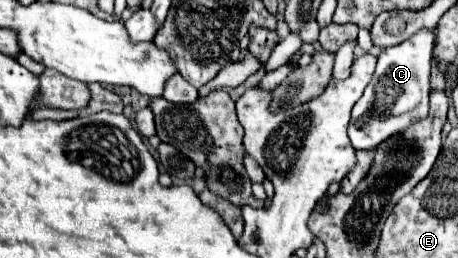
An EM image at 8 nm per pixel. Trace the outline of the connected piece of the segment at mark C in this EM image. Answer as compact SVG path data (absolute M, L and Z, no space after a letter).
M422 28L422 32L416 32L406 42L378 54L374 80L354 106L348 126L348 138L356 150L372 150L378 142L394 136L394 132L402 132L402 128L408 128L414 124L414 120L422 120L422 116L426 116L432 48L434 30Z

